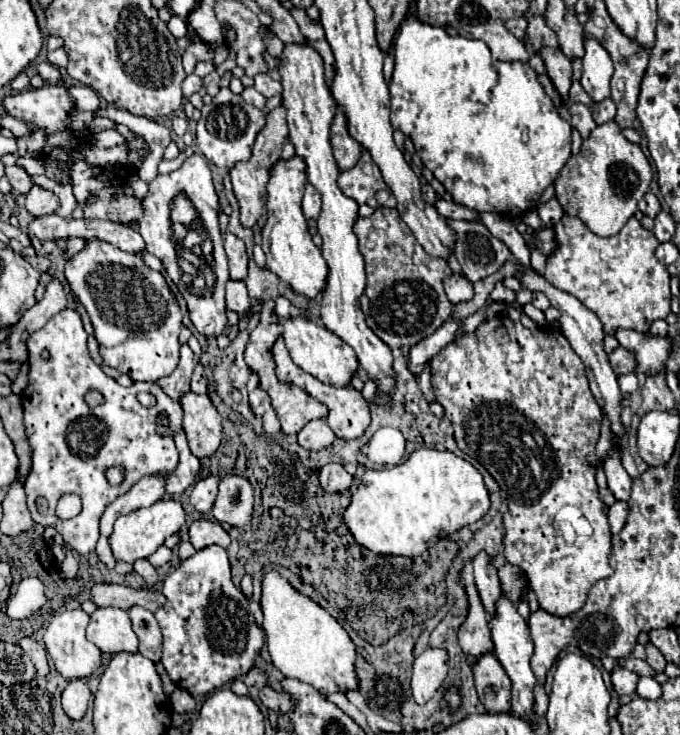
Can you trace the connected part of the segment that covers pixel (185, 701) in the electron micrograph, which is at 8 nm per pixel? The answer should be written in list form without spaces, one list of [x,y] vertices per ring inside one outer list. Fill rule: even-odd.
[[[176,688],[174,694],[170,696],[170,704],[176,712],[193,713],[195,711],[196,702],[195,699],[188,694],[188,692],[182,692],[182,688]]]

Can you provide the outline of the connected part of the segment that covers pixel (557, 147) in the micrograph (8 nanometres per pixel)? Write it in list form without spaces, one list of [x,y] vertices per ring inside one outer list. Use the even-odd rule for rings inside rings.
[[[406,18],[400,26],[400,34],[394,44],[394,74],[390,82],[390,102],[392,102],[392,126],[400,128],[408,134],[416,146],[418,156],[422,162],[432,170],[432,174],[444,184],[446,192],[452,196],[452,202],[466,206],[476,212],[494,212],[506,218],[518,218],[524,212],[532,210],[538,204],[538,198],[544,190],[554,184],[556,176],[560,174],[562,166],[570,158],[570,124],[560,118],[554,102],[546,96],[544,88],[538,82],[538,74],[526,62],[502,62],[494,60],[488,46],[482,40],[468,40],[462,36],[450,36],[444,28],[434,28],[430,24],[422,24],[416,18]]]

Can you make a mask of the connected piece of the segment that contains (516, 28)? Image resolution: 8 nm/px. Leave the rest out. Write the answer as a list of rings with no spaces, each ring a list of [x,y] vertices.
[[[520,16],[520,18],[510,18],[510,20],[506,22],[506,28],[508,28],[516,38],[522,38],[522,36],[524,36],[526,26],[528,26],[528,22],[526,22],[524,16]]]

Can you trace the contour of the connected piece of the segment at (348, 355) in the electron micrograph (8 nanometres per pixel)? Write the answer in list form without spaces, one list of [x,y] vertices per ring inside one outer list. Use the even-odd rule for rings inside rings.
[[[290,316],[284,320],[282,338],[290,352],[290,358],[304,372],[312,374],[314,378],[318,378],[320,382],[330,384],[330,386],[348,386],[350,384],[350,378],[354,376],[354,372],[358,368],[356,352],[346,342],[342,342],[338,336],[334,336],[330,330],[326,330],[324,326],[316,326],[314,322],[310,322],[304,316]]]

